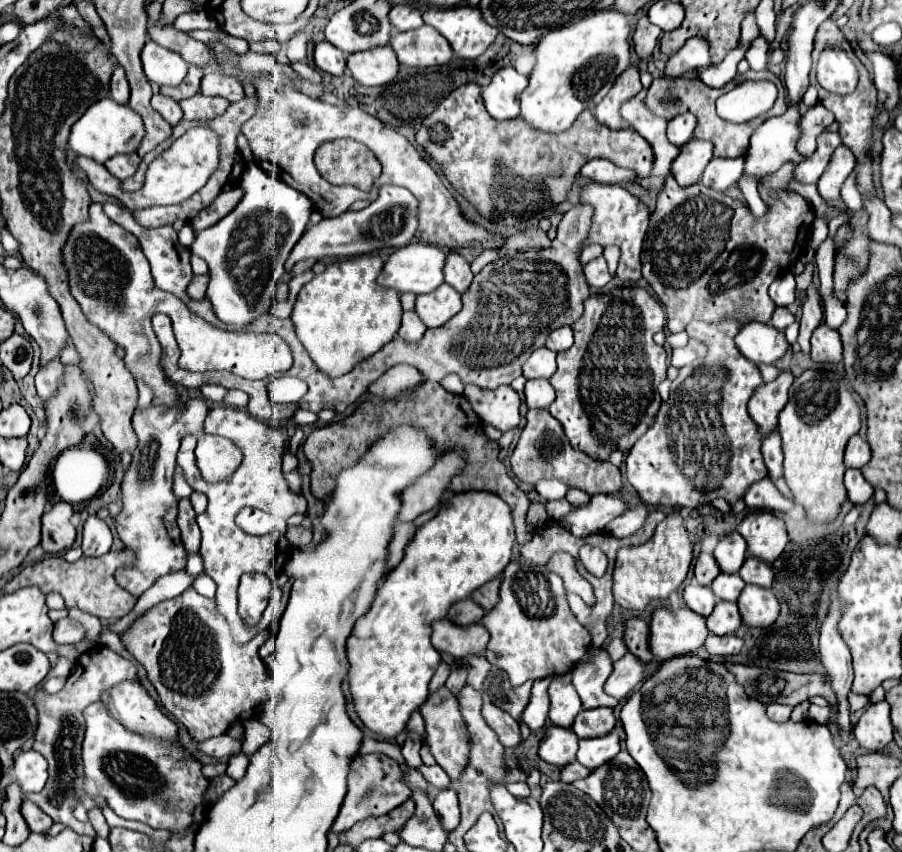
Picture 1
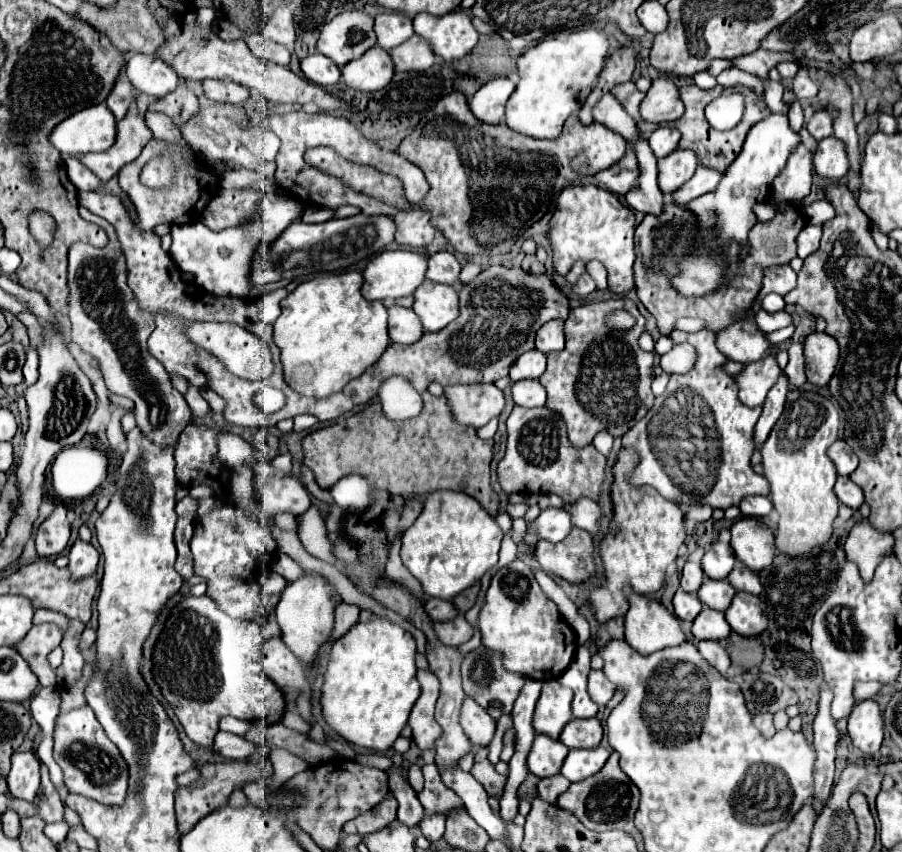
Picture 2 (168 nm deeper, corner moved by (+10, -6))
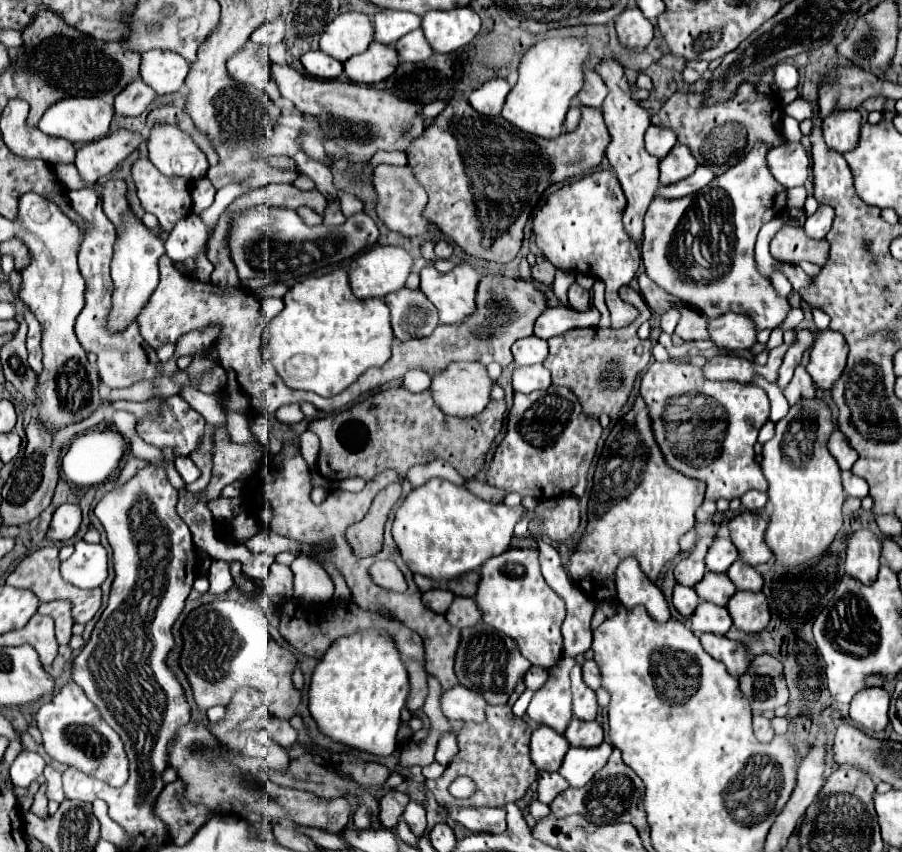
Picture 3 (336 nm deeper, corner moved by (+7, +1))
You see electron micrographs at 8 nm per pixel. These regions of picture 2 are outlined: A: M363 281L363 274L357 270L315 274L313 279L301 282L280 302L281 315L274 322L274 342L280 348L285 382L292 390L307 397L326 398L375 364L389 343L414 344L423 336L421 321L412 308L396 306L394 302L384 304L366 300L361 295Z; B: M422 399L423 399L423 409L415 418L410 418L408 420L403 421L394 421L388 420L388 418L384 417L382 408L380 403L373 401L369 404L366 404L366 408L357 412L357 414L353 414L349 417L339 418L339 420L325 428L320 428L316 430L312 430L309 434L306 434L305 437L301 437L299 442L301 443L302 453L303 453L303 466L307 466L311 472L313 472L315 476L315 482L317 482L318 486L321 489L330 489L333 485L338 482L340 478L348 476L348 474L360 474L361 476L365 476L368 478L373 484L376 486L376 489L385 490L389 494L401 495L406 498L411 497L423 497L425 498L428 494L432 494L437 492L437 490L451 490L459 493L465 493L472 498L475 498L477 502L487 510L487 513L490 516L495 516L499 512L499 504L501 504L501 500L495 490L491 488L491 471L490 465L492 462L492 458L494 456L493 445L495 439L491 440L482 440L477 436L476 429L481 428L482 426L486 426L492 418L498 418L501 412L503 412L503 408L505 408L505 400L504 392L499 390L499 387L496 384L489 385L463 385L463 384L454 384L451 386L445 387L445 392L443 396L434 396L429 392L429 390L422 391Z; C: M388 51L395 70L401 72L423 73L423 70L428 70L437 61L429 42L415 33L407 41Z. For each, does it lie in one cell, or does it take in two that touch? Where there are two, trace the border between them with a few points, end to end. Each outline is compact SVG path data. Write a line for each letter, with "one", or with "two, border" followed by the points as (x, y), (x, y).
A: two, border (387, 304), (387, 333), (390, 342)
B: two, border (444, 394), (454, 419), (467, 425), (473, 425), (476, 428)
C: one

